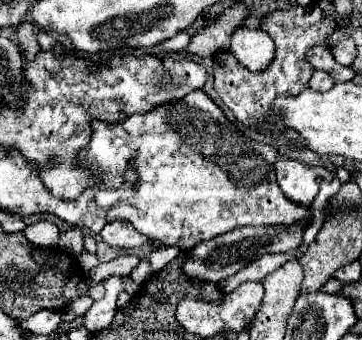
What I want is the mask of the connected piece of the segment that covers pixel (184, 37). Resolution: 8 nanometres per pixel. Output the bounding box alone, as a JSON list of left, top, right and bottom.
[163,31,191,51]

